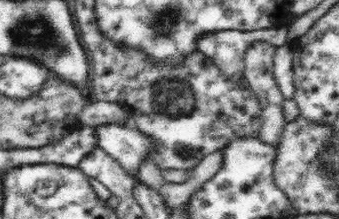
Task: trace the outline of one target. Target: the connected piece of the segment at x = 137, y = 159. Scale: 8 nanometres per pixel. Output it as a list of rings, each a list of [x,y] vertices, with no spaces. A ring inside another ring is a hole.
[[[101,124],[95,130],[97,145],[104,149],[131,177],[136,177],[140,163],[152,153],[155,143],[135,127]]]

